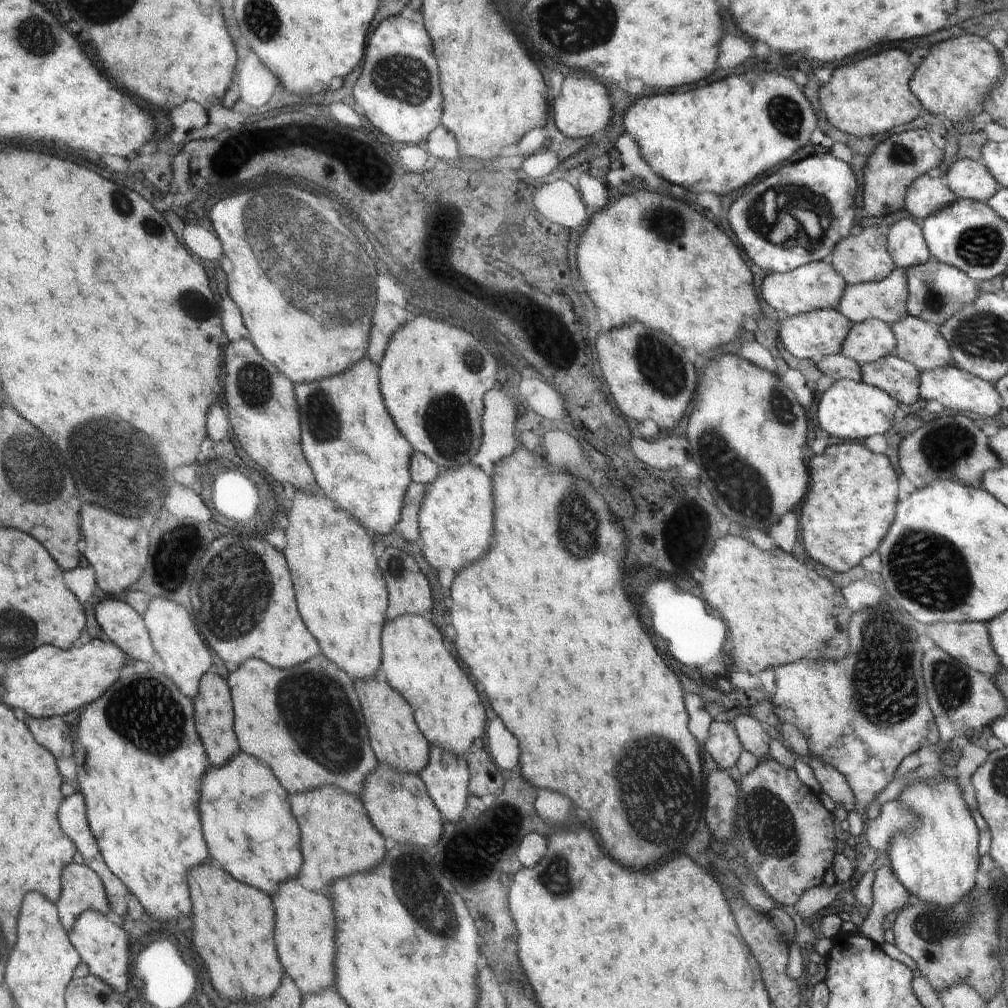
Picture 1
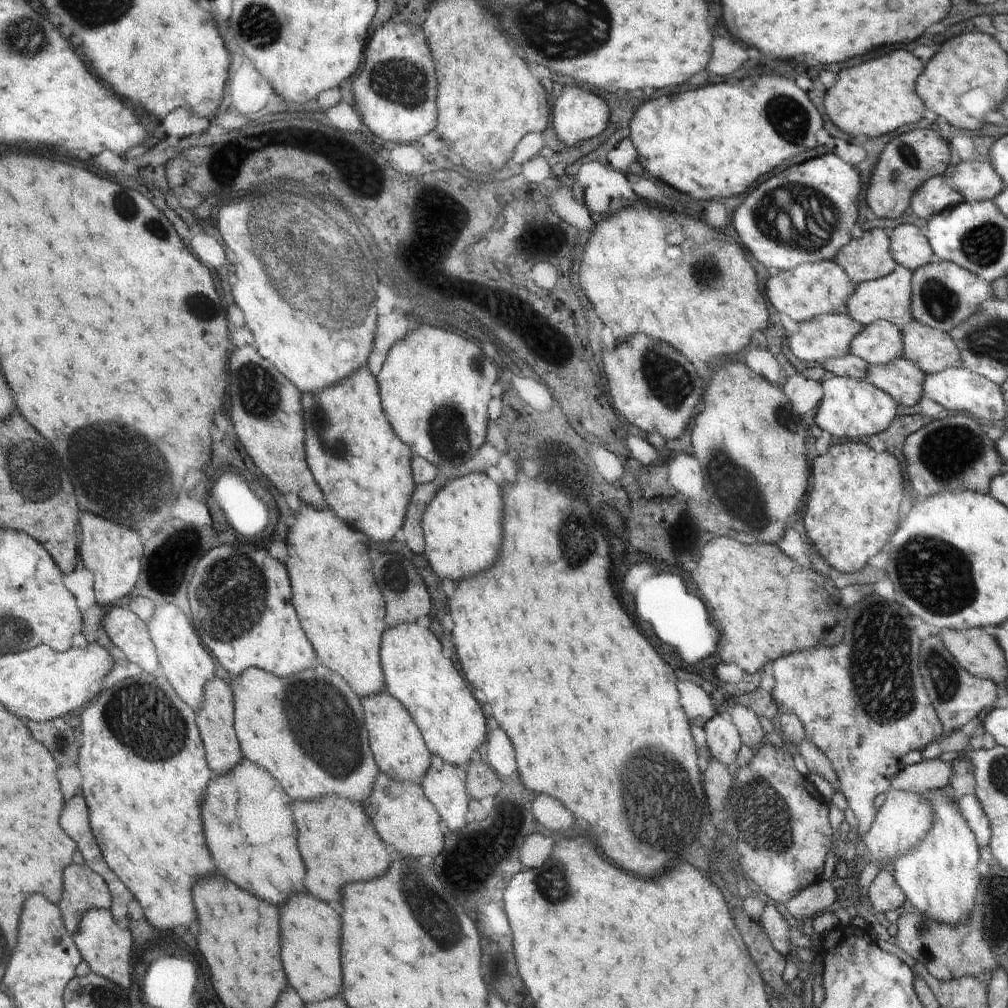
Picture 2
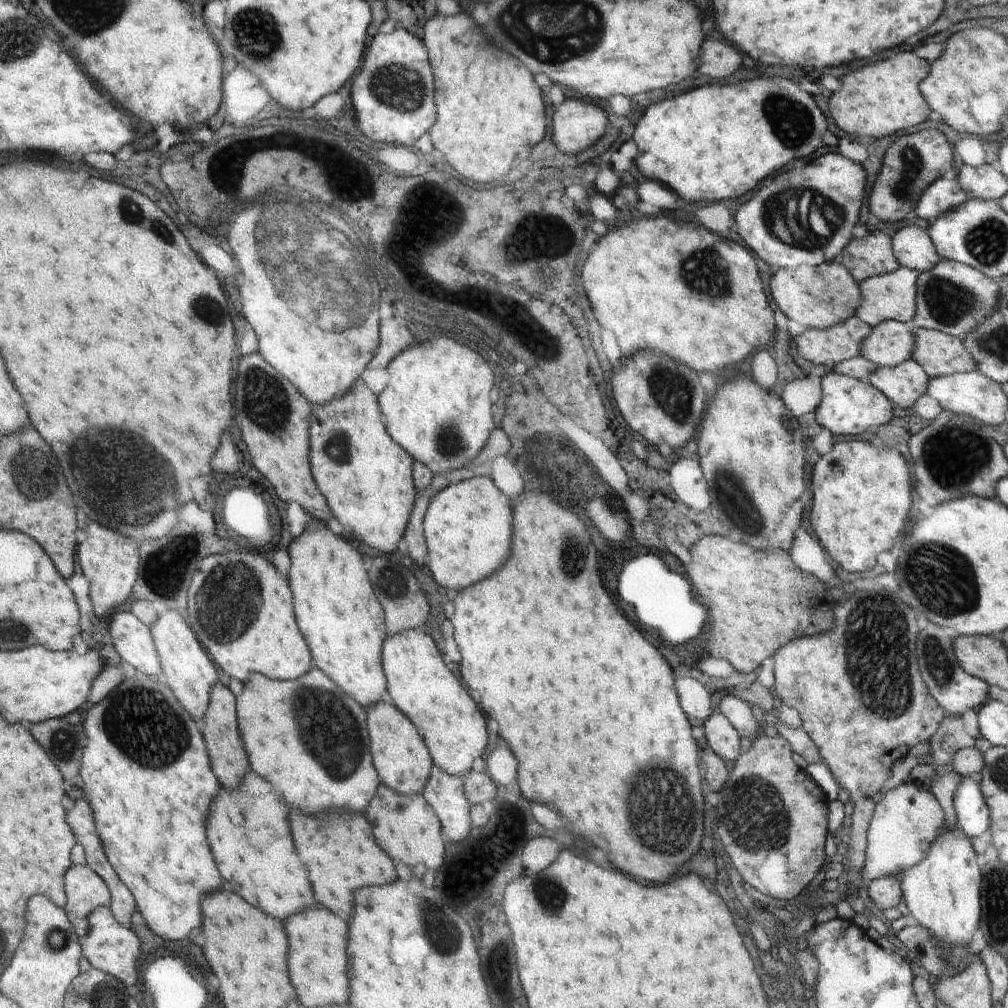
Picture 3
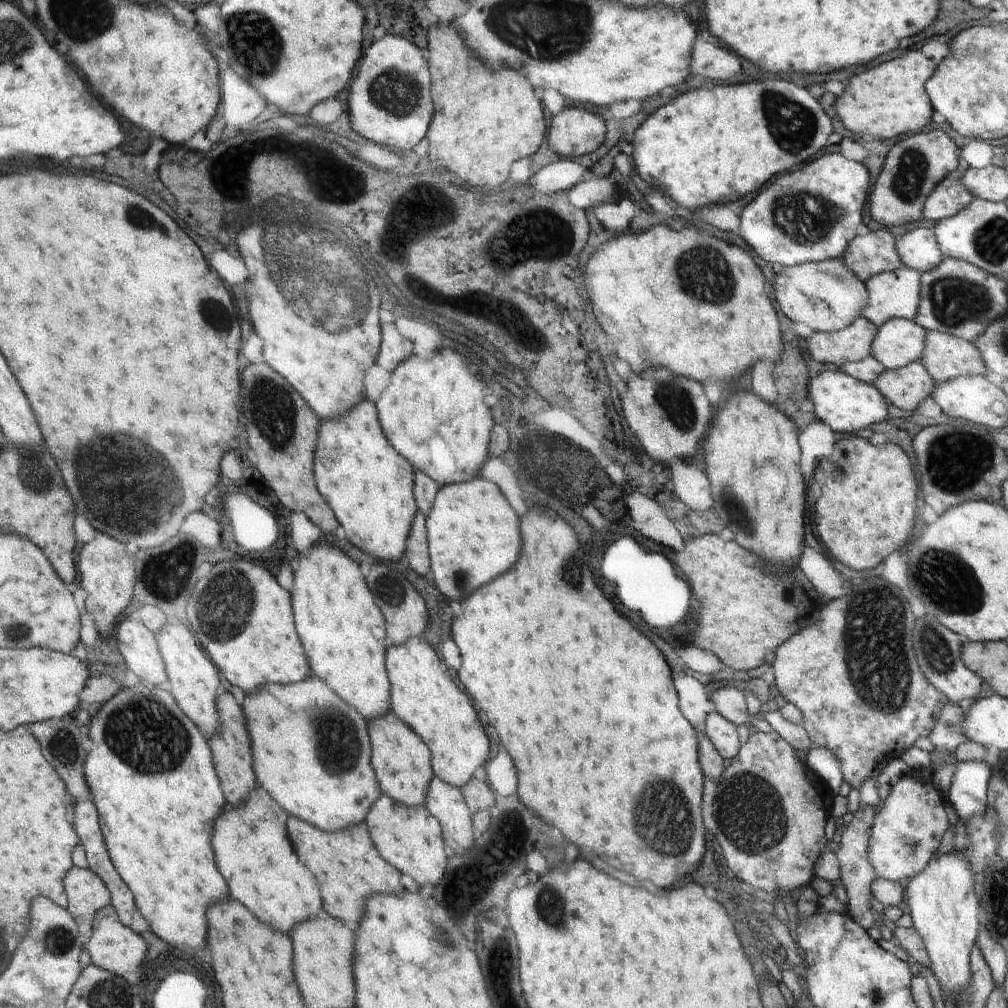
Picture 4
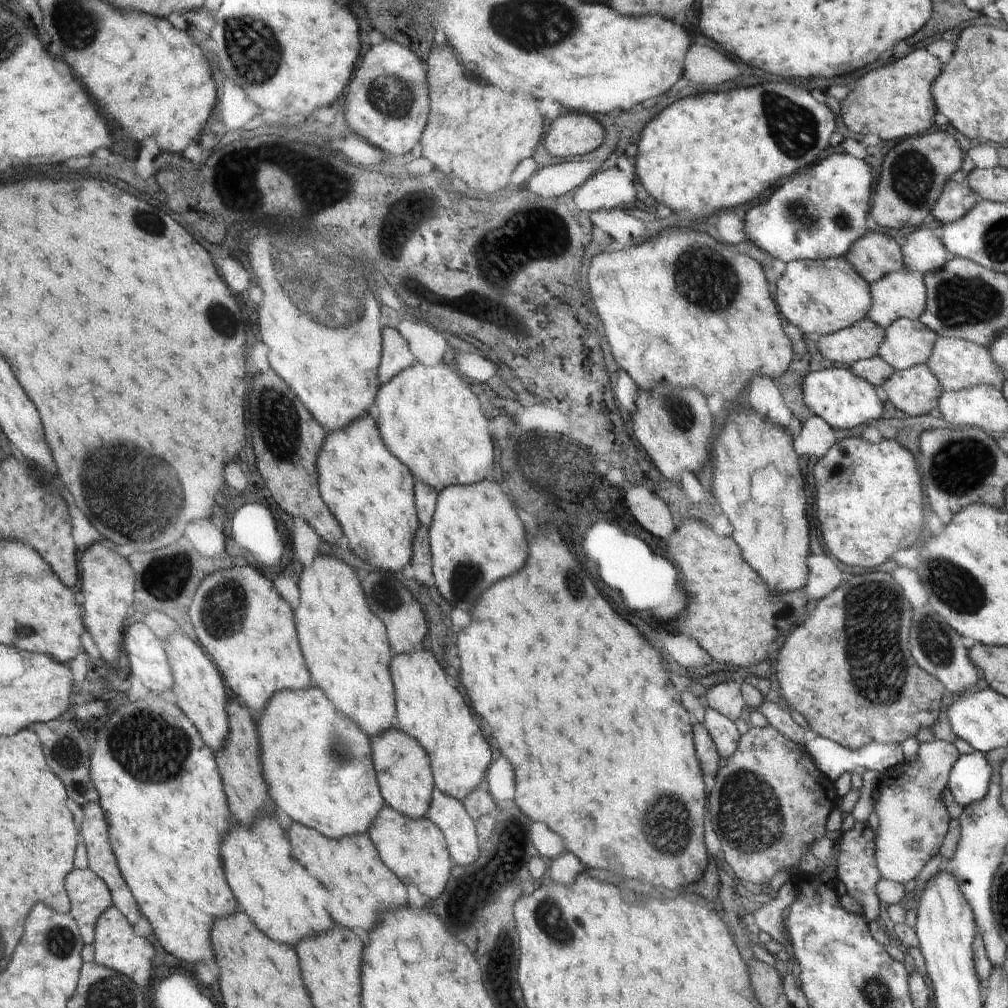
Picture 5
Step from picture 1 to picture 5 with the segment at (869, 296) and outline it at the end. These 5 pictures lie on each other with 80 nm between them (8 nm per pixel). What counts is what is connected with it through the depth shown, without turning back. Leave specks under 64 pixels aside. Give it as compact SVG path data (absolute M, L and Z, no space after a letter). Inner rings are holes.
M897 270L872 283L870 320L882 328L899 318L919 320L925 312L924 276L918 271Z

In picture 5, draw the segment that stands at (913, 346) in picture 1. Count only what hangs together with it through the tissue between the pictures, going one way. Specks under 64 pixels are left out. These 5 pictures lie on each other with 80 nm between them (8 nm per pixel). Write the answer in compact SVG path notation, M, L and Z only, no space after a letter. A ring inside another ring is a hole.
M937 335L933 352L925 364L937 376L946 391L967 389L974 385L990 385L1000 389L1005 380L990 351L985 346L968 342L966 339Z

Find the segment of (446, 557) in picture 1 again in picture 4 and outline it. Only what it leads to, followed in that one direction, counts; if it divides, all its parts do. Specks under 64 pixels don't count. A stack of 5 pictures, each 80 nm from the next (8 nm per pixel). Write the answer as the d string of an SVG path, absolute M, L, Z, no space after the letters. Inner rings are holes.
M476 476L461 483L440 486L425 516L429 559L429 578L449 600L462 600L482 584L510 570L520 554L518 516L502 496L497 483Z

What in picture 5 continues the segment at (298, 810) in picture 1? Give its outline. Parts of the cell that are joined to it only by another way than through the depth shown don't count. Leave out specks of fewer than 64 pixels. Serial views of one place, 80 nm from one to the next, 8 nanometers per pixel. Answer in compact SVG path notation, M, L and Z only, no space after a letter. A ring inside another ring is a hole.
M287 821L286 824L290 824L288 834L290 842L294 842L294 854L298 854L298 862L306 862L306 870L310 870L314 878L322 878L322 874L324 878L330 878L330 894L334 894L334 922L346 928L370 930L382 910L390 912L406 904L406 886L382 862L368 832L356 834L354 838L348 836L330 840L296 821Z

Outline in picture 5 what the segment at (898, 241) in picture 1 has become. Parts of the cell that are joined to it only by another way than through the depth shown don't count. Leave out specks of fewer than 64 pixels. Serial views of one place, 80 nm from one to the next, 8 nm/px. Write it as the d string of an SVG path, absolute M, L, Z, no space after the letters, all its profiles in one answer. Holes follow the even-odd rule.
M924 226L908 235L903 245L906 268L923 276L944 268L950 256L938 231Z

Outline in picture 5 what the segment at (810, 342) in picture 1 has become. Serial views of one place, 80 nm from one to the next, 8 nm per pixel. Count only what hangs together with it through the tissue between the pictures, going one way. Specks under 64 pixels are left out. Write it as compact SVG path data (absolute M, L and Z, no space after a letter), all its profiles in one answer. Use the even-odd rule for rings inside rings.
M866 318L837 333L822 335L816 341L814 350L822 358L851 366L858 361L878 356L884 338L884 328Z

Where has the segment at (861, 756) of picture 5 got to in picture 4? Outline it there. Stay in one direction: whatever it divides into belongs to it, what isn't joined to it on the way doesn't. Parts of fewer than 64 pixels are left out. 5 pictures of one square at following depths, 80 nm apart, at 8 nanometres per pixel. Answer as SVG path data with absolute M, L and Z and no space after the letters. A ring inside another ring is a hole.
M814 747L807 752L804 762L838 795L842 786L843 774L841 766L830 749Z

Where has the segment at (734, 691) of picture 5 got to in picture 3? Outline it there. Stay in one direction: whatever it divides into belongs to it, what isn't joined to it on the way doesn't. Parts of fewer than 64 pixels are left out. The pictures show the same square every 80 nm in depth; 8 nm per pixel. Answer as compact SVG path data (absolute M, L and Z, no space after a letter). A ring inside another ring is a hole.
M728 694L720 702L719 709L741 737L754 740L761 734L760 726L752 715L751 706L741 698Z

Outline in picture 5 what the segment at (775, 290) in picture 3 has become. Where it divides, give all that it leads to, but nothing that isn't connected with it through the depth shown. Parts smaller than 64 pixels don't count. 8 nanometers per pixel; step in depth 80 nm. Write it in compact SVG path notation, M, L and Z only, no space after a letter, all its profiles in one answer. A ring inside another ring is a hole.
M832 257L817 261L794 261L785 264L782 276L777 280L776 298L782 316L805 332L818 332L821 335L837 333L862 319L869 318L872 308L872 287L862 274L844 257Z

